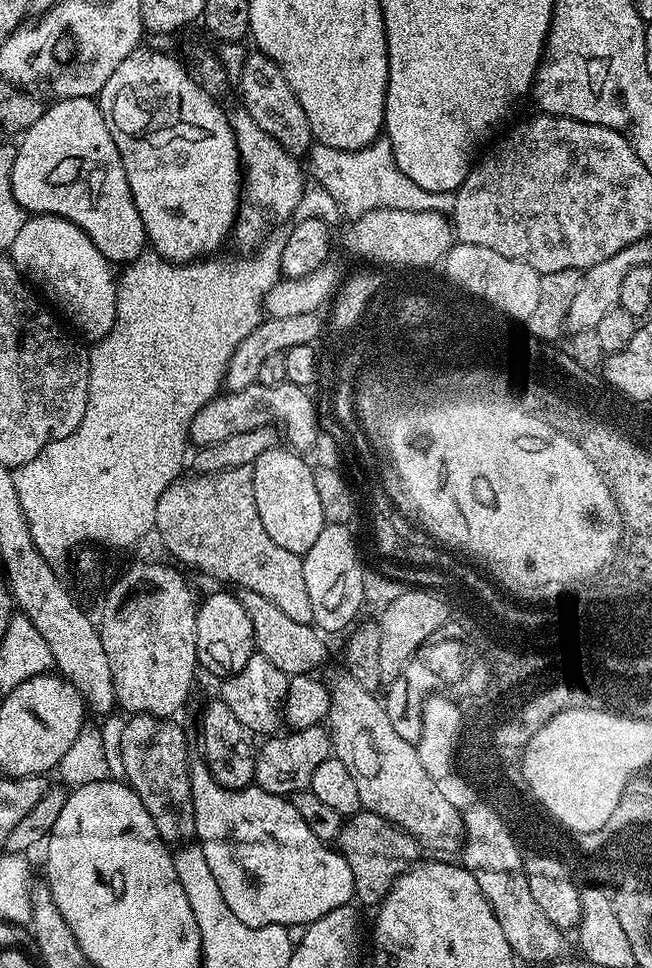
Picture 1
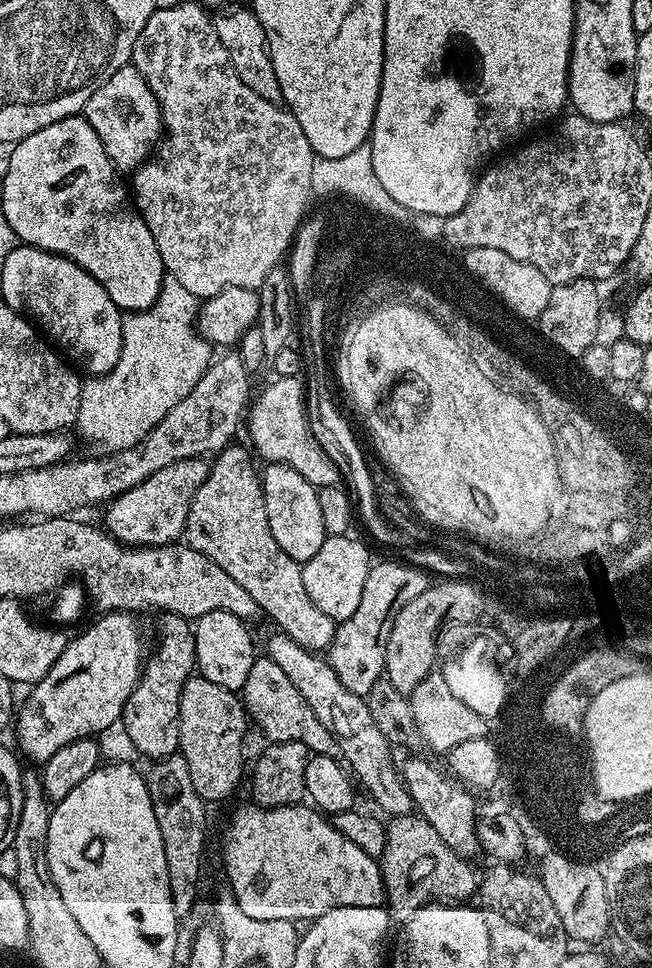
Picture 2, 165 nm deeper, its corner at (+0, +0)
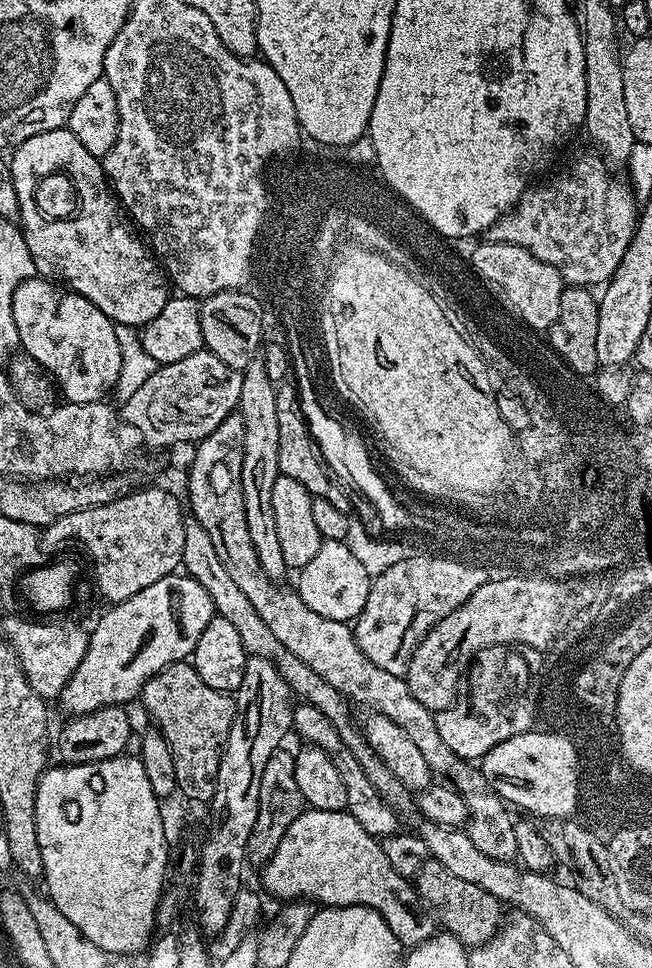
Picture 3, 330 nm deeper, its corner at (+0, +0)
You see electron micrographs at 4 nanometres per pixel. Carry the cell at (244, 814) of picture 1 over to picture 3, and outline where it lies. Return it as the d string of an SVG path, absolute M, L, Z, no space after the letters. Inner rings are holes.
M308 808L301 812L298 818L294 818L294 822L290 822L290 830L286 830L282 842L278 842L278 850L274 850L272 857L262 866L261 872L264 872L260 876L261 882L264 883L263 891L277 896L280 902L307 900L329 908L357 904L382 914L386 926L394 930L394 938L398 938L398 942L405 949L411 950L417 944L437 935L438 921L416 892L413 881L398 874L398 870L390 866L383 843L377 837L366 834L366 830L362 830L361 824L346 810L335 812Z

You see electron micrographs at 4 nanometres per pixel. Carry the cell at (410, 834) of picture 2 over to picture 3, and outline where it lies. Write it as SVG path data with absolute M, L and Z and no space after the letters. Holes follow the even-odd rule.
M434 859L425 860L414 877L414 887L436 917L439 927L458 937L469 949L485 944L500 928L502 905L494 898L494 894L486 894L486 890L474 886L474 882L466 882L455 874L450 874L446 866Z

